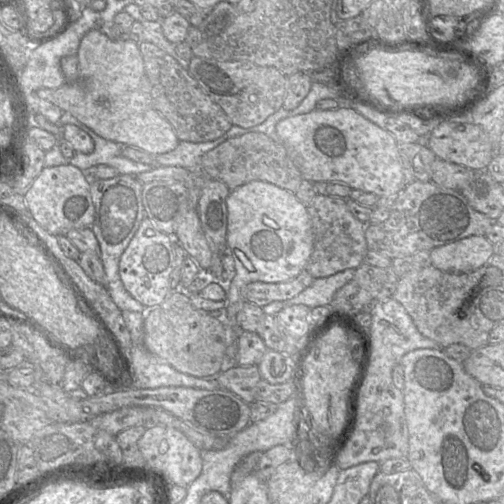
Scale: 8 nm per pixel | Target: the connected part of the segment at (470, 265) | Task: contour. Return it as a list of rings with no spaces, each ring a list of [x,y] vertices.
[[[472,235],[430,251],[432,265],[445,272],[471,272],[483,266],[495,246],[485,236]]]

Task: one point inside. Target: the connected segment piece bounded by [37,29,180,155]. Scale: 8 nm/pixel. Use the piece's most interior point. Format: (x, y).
(112, 96)

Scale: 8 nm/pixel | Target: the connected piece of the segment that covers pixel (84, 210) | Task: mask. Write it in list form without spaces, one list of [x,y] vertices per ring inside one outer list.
[[[70,164],[44,167],[24,194],[29,214],[43,229],[55,236],[65,236],[74,229],[90,228],[95,218],[90,181],[89,174],[86,177],[82,170]]]

